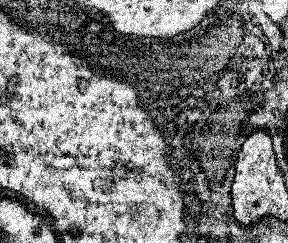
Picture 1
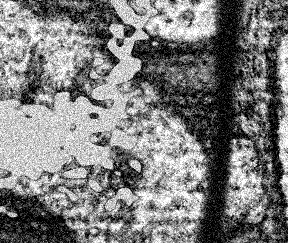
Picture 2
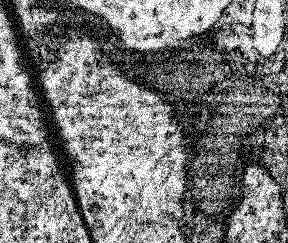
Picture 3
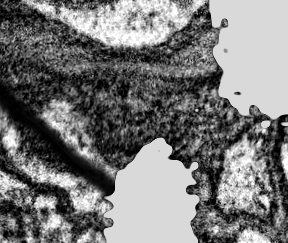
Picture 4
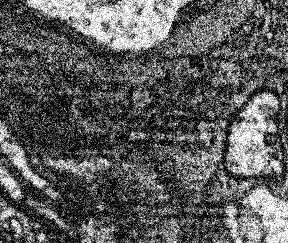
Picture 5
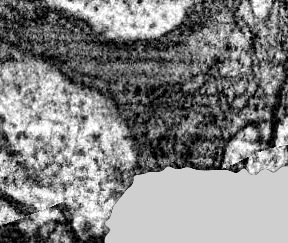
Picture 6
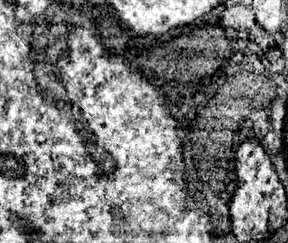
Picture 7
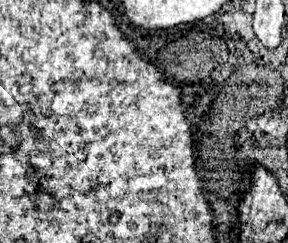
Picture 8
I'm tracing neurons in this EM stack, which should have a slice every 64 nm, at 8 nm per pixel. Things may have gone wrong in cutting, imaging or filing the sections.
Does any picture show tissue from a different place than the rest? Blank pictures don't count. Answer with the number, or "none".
none

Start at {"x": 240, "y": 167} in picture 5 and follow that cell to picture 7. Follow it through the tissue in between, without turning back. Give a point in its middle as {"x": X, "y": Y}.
{"x": 258, "y": 207}

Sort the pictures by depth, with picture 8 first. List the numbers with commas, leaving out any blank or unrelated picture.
8, 3, 7, 2, 1, 6, 4, 5

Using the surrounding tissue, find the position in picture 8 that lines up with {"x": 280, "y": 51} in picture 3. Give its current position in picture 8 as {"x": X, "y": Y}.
{"x": 280, "y": 33}

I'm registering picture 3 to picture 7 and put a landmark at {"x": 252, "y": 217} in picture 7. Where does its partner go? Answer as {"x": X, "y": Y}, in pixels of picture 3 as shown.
{"x": 246, "y": 233}

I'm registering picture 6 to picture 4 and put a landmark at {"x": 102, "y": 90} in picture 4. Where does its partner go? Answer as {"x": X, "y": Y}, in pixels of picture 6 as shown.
{"x": 94, "y": 85}

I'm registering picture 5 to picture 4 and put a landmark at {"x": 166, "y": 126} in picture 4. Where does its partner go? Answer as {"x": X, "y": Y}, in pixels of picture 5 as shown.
{"x": 183, "y": 93}

